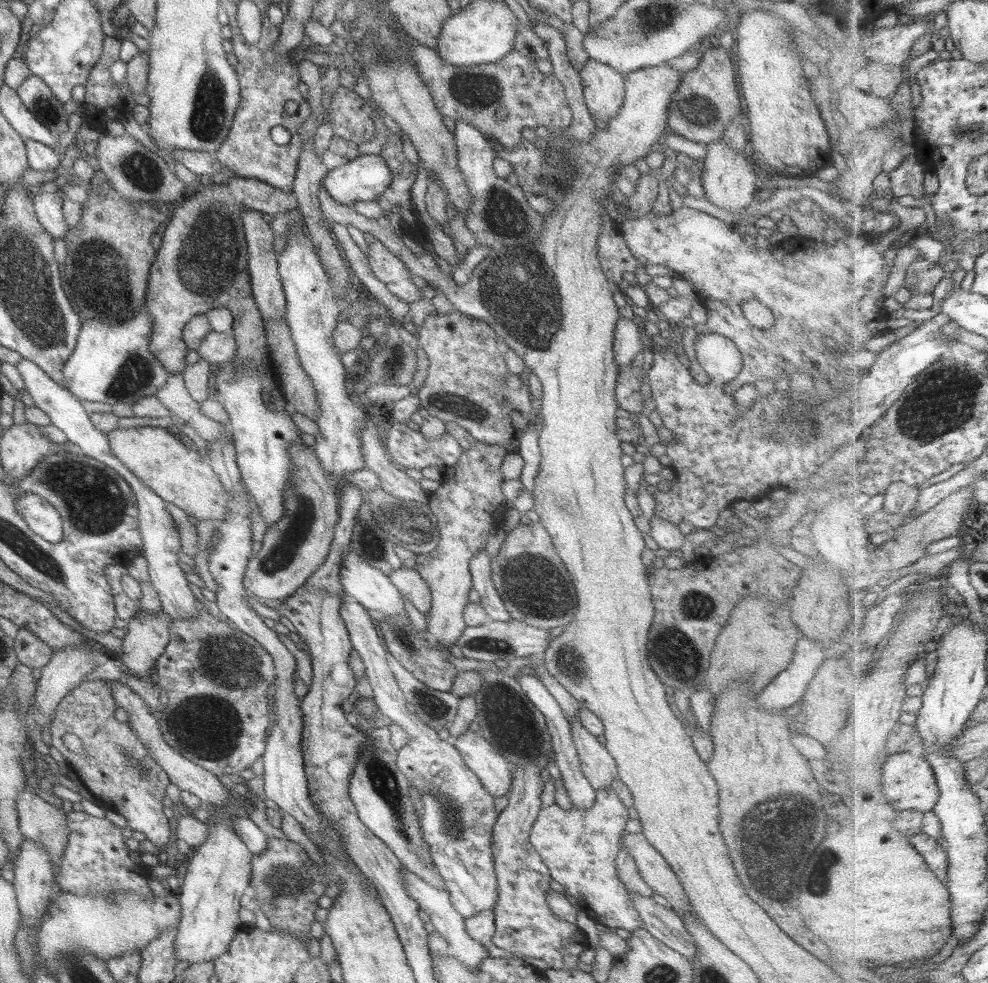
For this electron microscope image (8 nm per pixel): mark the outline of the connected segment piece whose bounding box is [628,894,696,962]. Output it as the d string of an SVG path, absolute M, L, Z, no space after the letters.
M628 894L631 907L637 911L641 929L667 948L682 954L692 962L695 947L691 935L685 931L679 915L656 904L650 897Z

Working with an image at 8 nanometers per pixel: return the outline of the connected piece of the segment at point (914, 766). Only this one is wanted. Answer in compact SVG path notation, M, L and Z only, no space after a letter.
M910 750L894 755L886 755L885 759L882 768L882 796L885 796L895 810L931 812L938 803L941 793L934 768L928 759L912 753Z

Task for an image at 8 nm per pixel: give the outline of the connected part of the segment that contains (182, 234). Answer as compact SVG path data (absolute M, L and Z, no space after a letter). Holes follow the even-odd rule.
M229 176L227 184L218 185L215 188L206 188L204 185L193 185L188 195L171 209L172 216L163 230L159 248L157 248L153 262L151 263L147 290L145 293L144 310L151 319L151 334L148 340L148 351L155 356L155 360L162 364L167 375L180 375L185 364L185 353L188 348L182 339L184 324L195 315L206 313L213 308L221 306L228 308L232 316L232 332L236 346L234 357L230 363L232 367L248 369L253 367L259 372L259 376L266 383L274 381L274 371L269 360L268 347L263 320L256 304L251 299L251 287L249 282L248 268L246 265L246 250L240 212L254 210L263 212L271 217L293 210L296 200L291 191L275 190L263 182L241 177ZM237 290L245 292L245 299L236 297Z

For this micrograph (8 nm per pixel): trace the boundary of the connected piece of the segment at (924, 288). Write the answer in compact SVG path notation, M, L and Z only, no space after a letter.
M917 257L907 268L903 285L910 291L911 296L919 296L932 292L941 280L949 276L950 273L945 272L937 261L931 262L926 257Z

